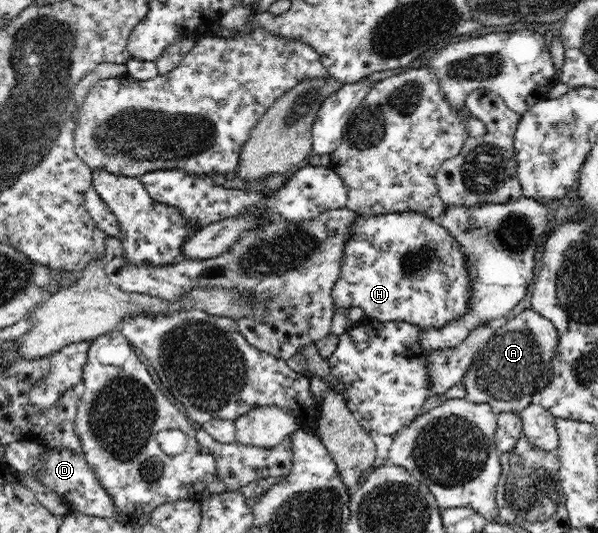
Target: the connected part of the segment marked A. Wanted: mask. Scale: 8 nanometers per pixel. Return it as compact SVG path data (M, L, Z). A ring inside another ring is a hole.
M534 308L524 309L520 315L512 317L510 321L505 319L493 320L491 323L491 328L493 329L493 336L491 340L473 357L472 365L469 365L468 373L466 377L462 379L462 383L466 385L466 399L471 402L476 402L479 404L488 403L493 407L494 413L521 413L528 407L528 405L535 403L535 400L538 400L537 396L540 391L542 391L548 384L551 383L552 378L552 361L556 357L556 349L559 345L559 333L556 330L556 326L552 324L552 321L548 320L547 317L536 313Z

